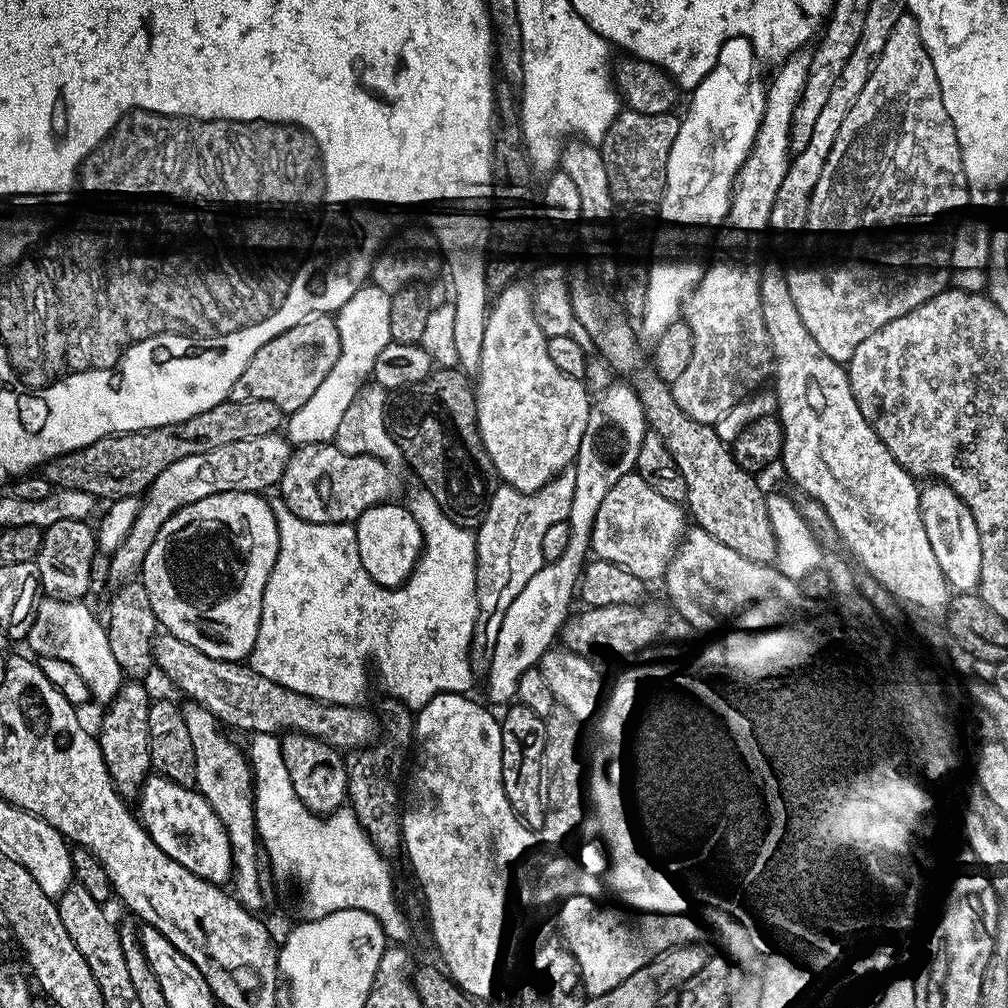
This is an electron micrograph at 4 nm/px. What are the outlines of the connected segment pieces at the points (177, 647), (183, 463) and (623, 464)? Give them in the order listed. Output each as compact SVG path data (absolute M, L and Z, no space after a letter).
M167 634L157 635L152 645L152 658L157 669L168 675L168 680L176 688L181 688L193 704L201 704L210 714L214 714L221 725L229 729L237 728L247 734L287 734L301 732L313 736L339 750L359 750L369 747L376 736L376 720L364 709L355 704L327 704L324 700L315 700L301 692L284 688L278 682L270 682L270 678L262 678L247 663L234 660L210 658L210 654L202 654L202 650L194 650L190 642L182 642L182 638Z
M266 434L262 438L250 438L246 442L229 442L226 446L218 446L218 450L206 450L206 454L194 454L166 466L166 470L162 470L162 474L154 478L148 491L143 493L136 510L134 526L130 526L130 534L126 534L118 550L110 553L109 585L126 584L143 569L146 554L150 554L150 546L154 546L154 538L158 538L158 530L162 530L164 523L175 512L182 510L187 504L210 498L210 494L264 494L267 493L267 488L275 489L293 451L293 445L283 435Z
M609 383L599 393L600 401L597 404L595 401L588 409L586 430L582 434L582 442L578 446L578 454L571 469L574 474L574 498L570 501L570 514L567 518L570 542L566 542L566 551L553 564L543 564L538 574L534 574L534 578L530 578L530 582L522 586L518 598L510 602L502 618L502 626L498 626L498 638L494 642L494 654L488 663L486 675L488 696L499 706L507 705L515 697L518 678L522 678L526 670L537 667L546 649L557 643L560 629L570 615L568 606L572 602L572 596L574 600L574 591L590 552L592 527L598 514L598 506L602 506L602 498L606 498L618 478L636 467L642 438L650 429L638 394L631 383L622 383L624 384Z

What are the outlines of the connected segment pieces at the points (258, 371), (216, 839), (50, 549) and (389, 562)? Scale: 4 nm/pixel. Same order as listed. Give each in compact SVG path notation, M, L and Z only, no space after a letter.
M328 314L310 316L298 326L290 326L290 330L270 338L270 342L246 362L246 370L242 370L234 382L231 399L274 402L274 406L286 414L296 412L298 406L304 405L314 390L318 390L326 374L330 374L334 362L338 362L339 349L335 319Z
M152 774L148 776L144 787L139 792L138 804L140 804L138 819L148 832L148 837L166 855L174 858L174 862L186 866L186 870L190 870L190 874L208 880L211 884L224 886L231 881L232 851L230 850L230 838L226 838L226 830L222 826L218 814L214 814L210 802L206 802L204 795L197 792L195 787L184 787L167 780L164 776Z
M59 520L47 525L34 561L43 595L53 600L83 601L89 595L90 562L96 551L96 533L88 520Z
M396 503L370 506L354 521L356 545L362 558L362 566L366 574L370 574L370 578L383 588L399 588L408 579L424 546L418 523L403 503Z

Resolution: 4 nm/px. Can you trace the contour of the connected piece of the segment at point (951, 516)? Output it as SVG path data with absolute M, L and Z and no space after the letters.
M928 482L920 488L920 513L922 526L926 526L926 538L934 549L934 558L942 566L942 574L948 580L949 589L961 592L976 592L982 574L982 542L978 538L978 526L974 514L962 502L952 487L943 482Z

